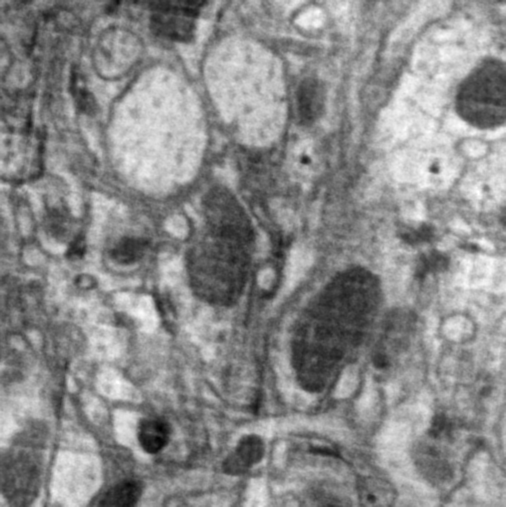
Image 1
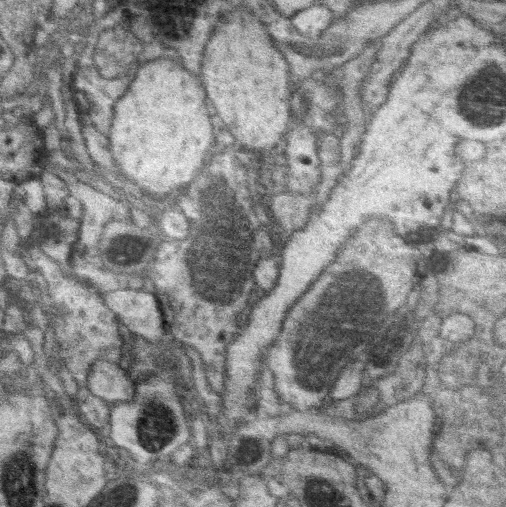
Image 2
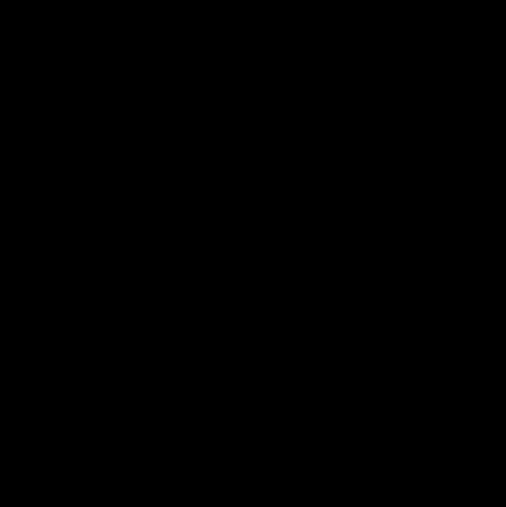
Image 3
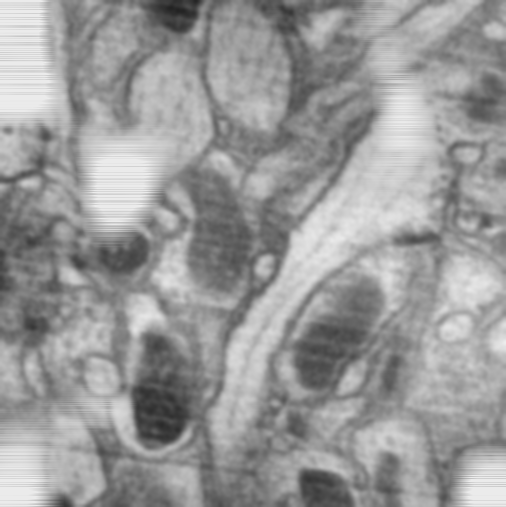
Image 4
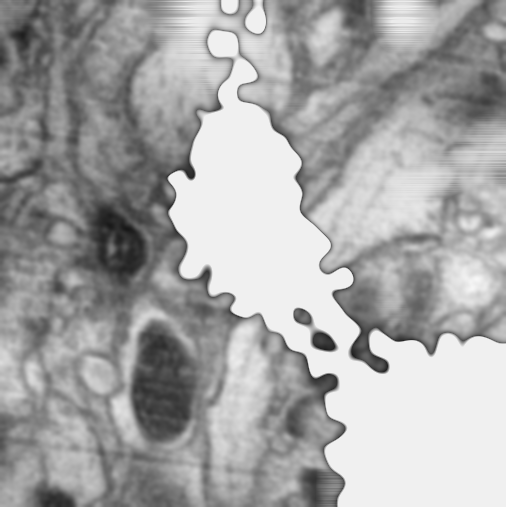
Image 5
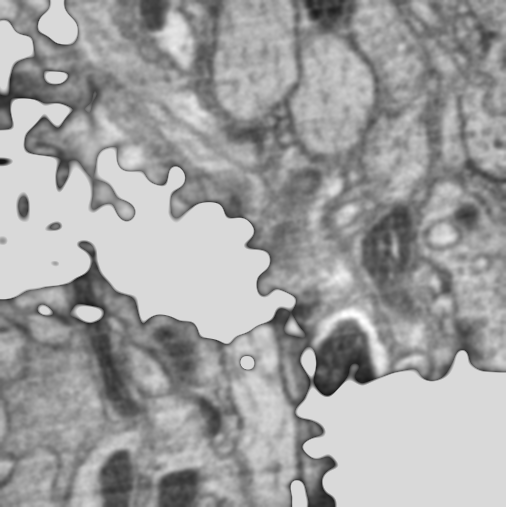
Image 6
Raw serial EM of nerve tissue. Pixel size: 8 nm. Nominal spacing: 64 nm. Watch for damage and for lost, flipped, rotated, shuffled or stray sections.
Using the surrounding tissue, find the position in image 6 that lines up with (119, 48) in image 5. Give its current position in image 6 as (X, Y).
(386, 48)

